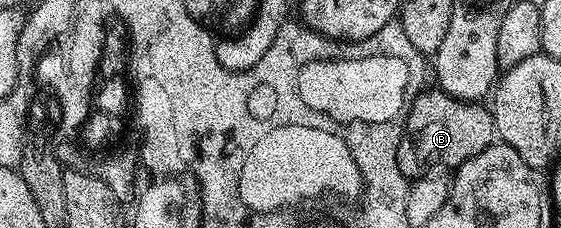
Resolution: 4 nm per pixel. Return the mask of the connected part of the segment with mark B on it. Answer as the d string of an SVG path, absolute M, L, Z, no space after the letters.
M423 90L414 97L414 103L410 105L410 115L406 117L404 129L405 140L396 154L396 162L400 162L400 174L413 182L425 172L435 170L453 170L459 168L468 158L480 154L489 144L495 143L494 114L485 103L457 100L441 90Z

